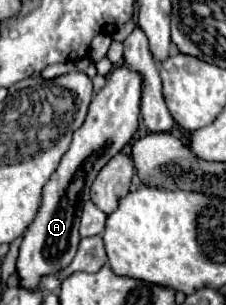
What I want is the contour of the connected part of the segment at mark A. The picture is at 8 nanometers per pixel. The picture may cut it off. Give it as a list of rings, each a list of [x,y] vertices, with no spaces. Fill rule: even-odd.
[[[127,65],[115,67],[107,85],[93,95],[85,123],[73,133],[69,151],[63,155],[57,171],[49,177],[43,189],[43,203],[35,221],[27,227],[23,243],[19,249],[17,271],[21,275],[21,287],[35,289],[39,287],[41,275],[53,275],[65,269],[77,253],[79,245],[79,217],[83,205],[89,201],[89,189],[93,179],[105,167],[105,163],[119,153],[125,143],[135,135],[139,127],[139,105],[143,95],[143,79],[139,71],[129,69]]]

